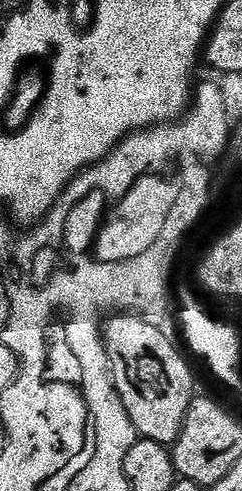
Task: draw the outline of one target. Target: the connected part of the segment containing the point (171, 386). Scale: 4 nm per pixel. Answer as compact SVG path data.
M128 311L110 316L103 327L105 348L117 393L144 440L172 445L177 441L197 391L193 371L170 337L148 318Z

